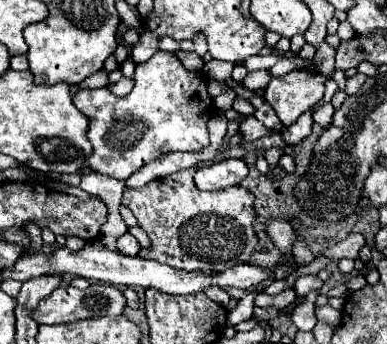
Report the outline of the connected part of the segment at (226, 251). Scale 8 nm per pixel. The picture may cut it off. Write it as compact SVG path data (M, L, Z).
M182 169L162 179L154 179L140 189L124 189L122 203L128 205L138 225L148 233L150 247L140 249L138 257L154 259L184 271L226 271L248 263L256 253L258 237L254 231L256 197L244 187L224 191L200 191L194 183L194 169Z

